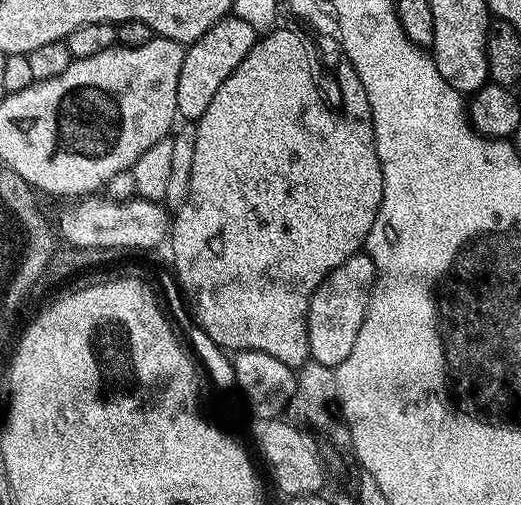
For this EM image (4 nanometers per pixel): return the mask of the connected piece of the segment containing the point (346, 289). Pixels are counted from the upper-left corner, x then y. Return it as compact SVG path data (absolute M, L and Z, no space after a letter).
M367 251L355 252L342 266L338 266L314 290L308 307L308 355L323 366L337 368L358 339L358 330L366 318L368 299L372 297L372 285L376 282L376 267Z

